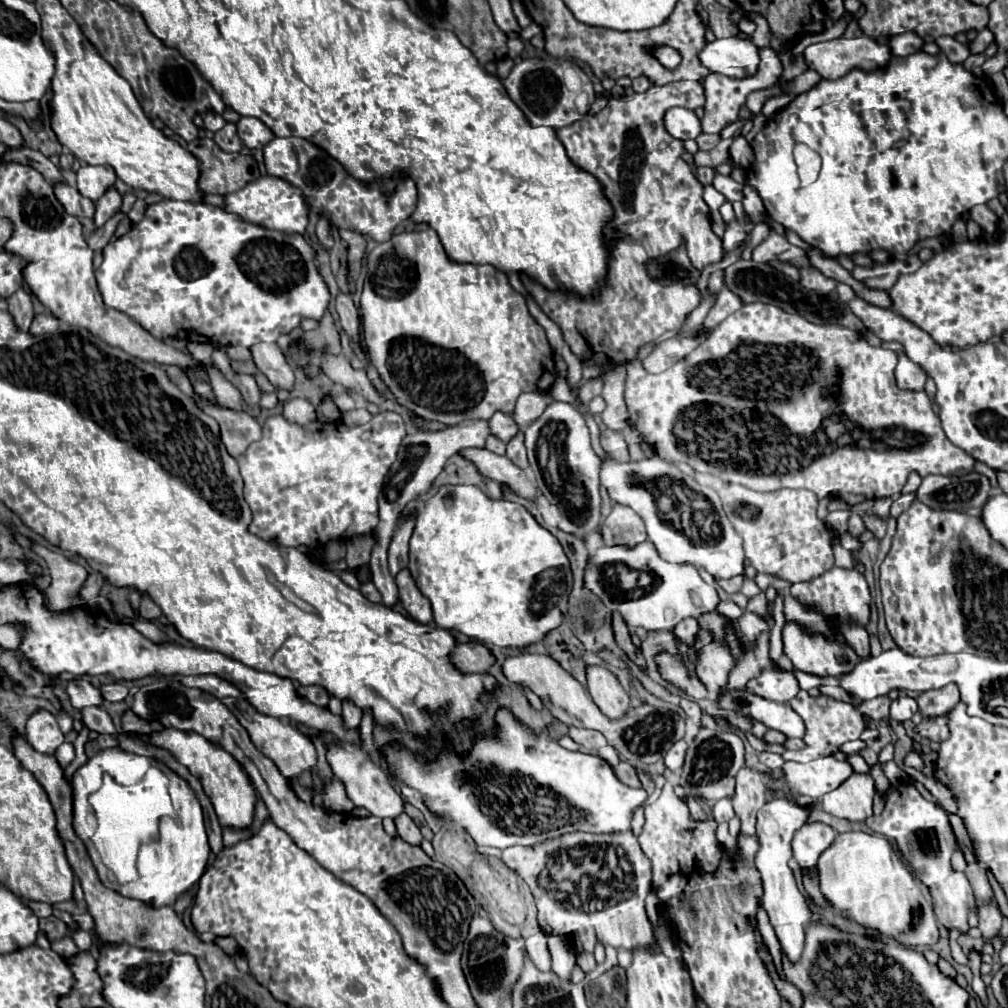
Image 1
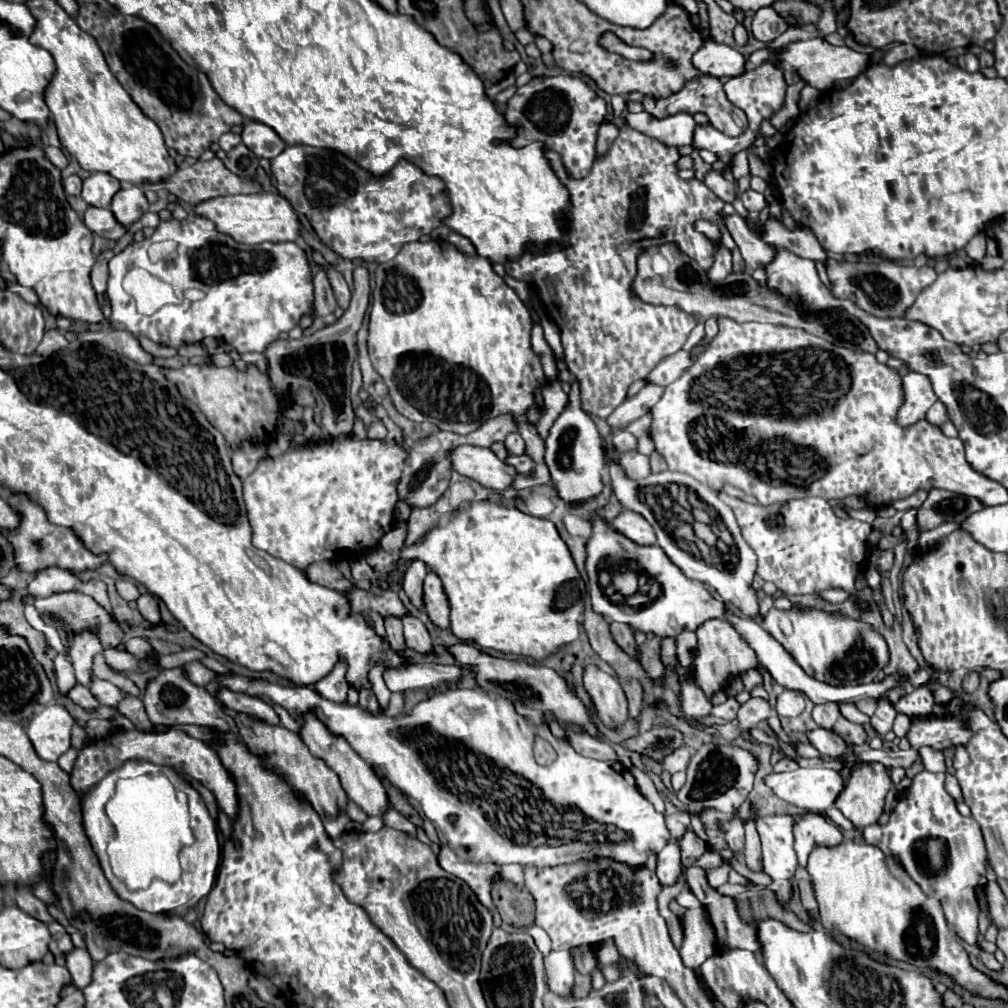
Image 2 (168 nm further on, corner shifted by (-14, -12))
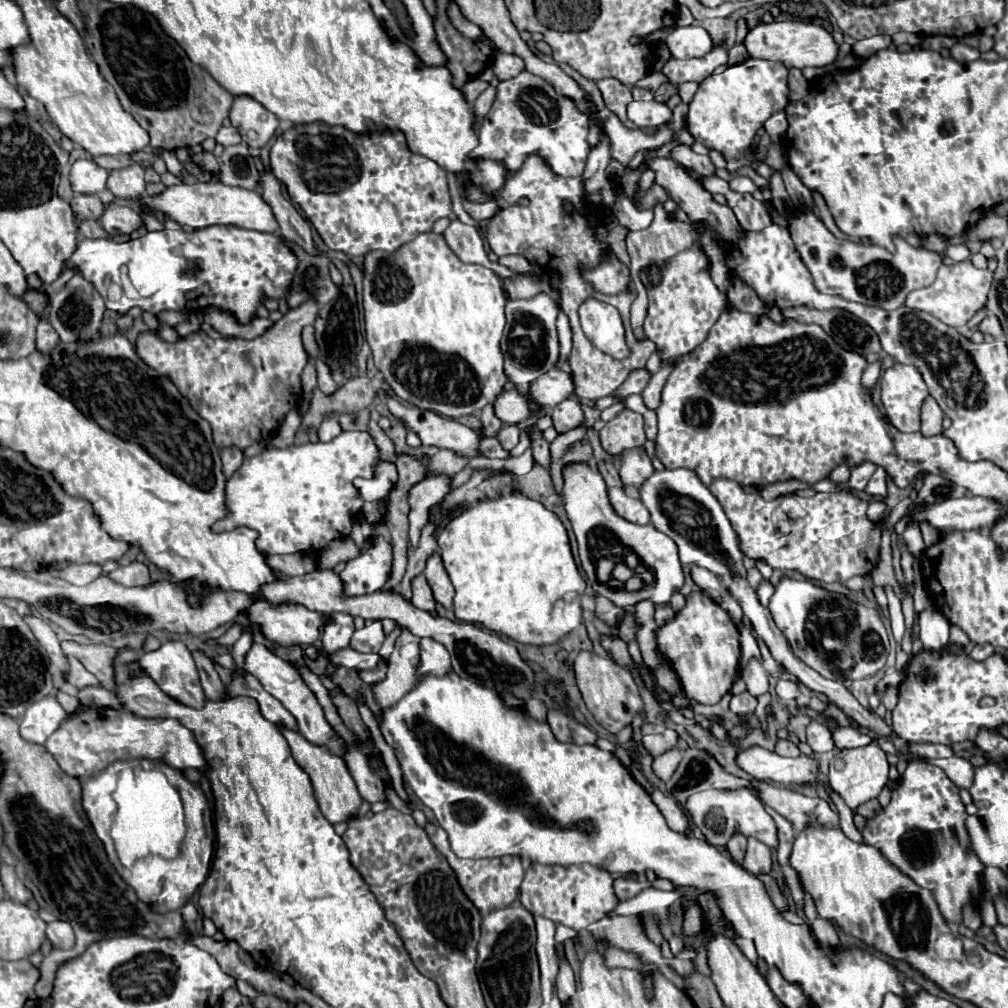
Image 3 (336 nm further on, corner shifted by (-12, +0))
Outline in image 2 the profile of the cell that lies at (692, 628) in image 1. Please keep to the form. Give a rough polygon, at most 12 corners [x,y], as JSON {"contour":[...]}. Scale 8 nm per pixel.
{"contour":[[682,630],[676,636],[678,662],[682,668],[692,664],[696,634]]}

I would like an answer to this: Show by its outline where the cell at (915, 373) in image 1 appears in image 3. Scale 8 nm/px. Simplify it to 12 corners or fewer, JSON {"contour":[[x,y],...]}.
{"contour":[[912,364],[882,374],[882,406],[900,432],[920,430],[926,382]]}

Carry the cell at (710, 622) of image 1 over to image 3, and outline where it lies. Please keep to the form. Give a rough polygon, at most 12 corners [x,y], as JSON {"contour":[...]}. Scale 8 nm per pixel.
{"contour":[[704,592],[658,630],[690,700],[738,678],[740,632]]}

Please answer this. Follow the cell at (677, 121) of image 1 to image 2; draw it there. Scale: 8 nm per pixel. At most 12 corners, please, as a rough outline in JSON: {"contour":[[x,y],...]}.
{"contour":[[627,113],[634,130],[676,148],[692,144],[690,114]]}

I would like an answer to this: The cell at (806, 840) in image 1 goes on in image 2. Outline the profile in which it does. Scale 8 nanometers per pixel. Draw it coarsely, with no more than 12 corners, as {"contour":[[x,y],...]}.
{"contour":[[816,812],[794,816],[794,850],[806,868],[816,844],[836,846],[840,828]]}

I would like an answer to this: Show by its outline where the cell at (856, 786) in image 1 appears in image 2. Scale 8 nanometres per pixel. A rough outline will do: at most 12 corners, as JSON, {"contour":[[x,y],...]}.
{"contour":[[856,762],[834,806],[876,824],[892,788],[880,762]]}

